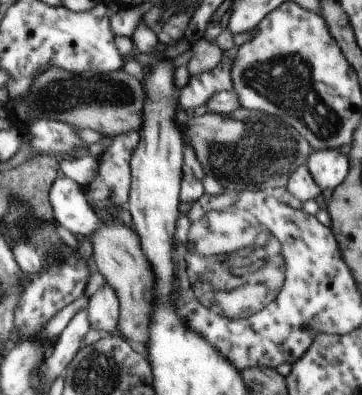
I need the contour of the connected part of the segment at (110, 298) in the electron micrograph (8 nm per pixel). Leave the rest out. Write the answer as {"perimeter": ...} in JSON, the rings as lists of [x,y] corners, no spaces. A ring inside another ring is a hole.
{"perimeter":[[[103,285],[88,298],[86,313],[91,329],[97,330],[101,335],[116,332],[119,305],[117,297],[109,285]]]}

